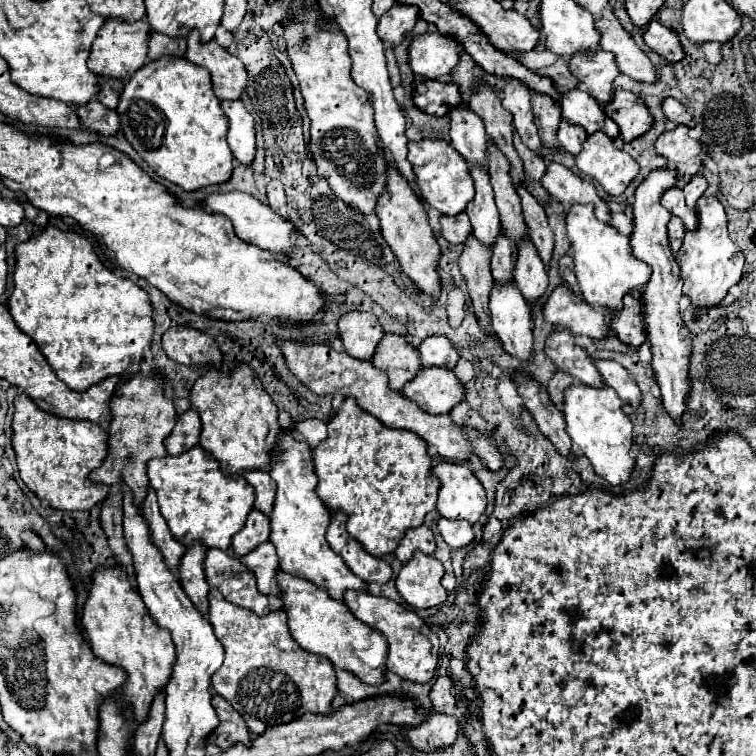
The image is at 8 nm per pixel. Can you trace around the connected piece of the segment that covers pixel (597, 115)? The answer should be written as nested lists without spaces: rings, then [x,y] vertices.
[[[581,90],[565,92],[561,96],[561,110],[569,122],[583,126],[587,134],[595,134],[597,130],[603,130],[609,138],[619,136],[619,126],[603,112],[599,102],[587,92]]]

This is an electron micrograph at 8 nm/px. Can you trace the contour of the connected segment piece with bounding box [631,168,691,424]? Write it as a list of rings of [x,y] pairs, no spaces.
[[[669,168],[653,170],[635,190],[633,202],[633,220],[635,228],[631,234],[631,248],[633,256],[643,260],[653,268],[649,286],[643,290],[643,304],[645,304],[645,324],[649,332],[649,344],[653,352],[653,376],[661,388],[661,400],[669,416],[673,416],[675,424],[681,424],[681,416],[687,410],[687,396],[691,390],[689,380],[689,362],[691,362],[691,332],[685,328],[679,316],[679,298],[681,298],[681,274],[679,266],[673,258],[667,240],[667,222],[673,214],[661,206],[661,196],[667,188],[677,184],[677,172]]]

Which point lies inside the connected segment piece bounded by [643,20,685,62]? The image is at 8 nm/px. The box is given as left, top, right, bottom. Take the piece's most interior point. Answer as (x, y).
(663, 40)

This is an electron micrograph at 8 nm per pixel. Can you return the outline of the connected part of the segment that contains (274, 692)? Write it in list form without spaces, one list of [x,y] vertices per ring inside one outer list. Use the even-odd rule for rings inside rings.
[[[211,588],[209,622],[225,648],[225,662],[213,674],[213,688],[245,718],[253,734],[263,734],[267,728],[287,724],[307,712],[331,714],[331,702],[337,694],[333,664],[323,656],[297,648],[289,636],[285,610],[257,616],[247,608],[229,604],[217,588]]]

